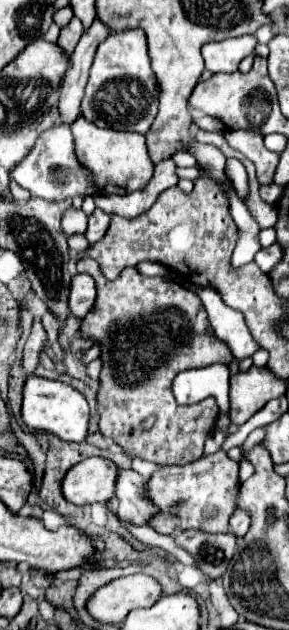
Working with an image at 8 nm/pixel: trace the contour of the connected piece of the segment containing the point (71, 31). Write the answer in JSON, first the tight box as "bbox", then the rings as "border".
{"bbox":[58,18,84,56],"border":[[[72,18],[62,30],[60,30],[60,36],[58,36],[58,46],[62,48],[64,56],[70,56],[72,54],[72,48],[76,48],[80,36],[82,36],[84,28],[82,28],[82,22],[78,18]]]}

